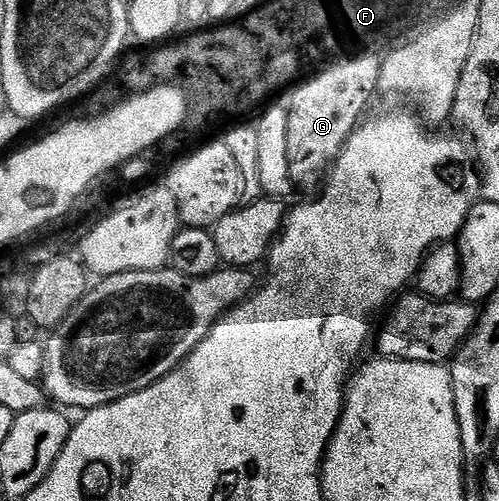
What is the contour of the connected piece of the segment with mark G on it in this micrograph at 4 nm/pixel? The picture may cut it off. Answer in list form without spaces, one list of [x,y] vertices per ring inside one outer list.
[[[366,52],[361,56],[347,56],[341,60],[331,61],[325,68],[319,69],[313,76],[307,77],[289,91],[291,94],[290,102],[288,101],[288,164],[292,180],[299,191],[317,191],[323,185],[324,179],[346,146],[346,141],[359,129],[364,118],[362,113],[365,112],[366,105],[373,100],[374,93],[379,93],[381,81],[381,61],[373,53]]]

